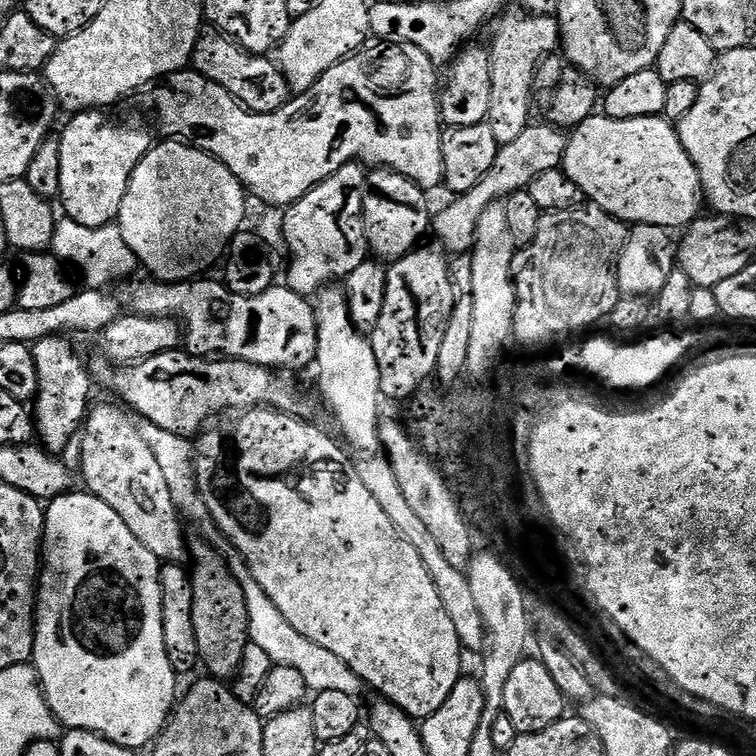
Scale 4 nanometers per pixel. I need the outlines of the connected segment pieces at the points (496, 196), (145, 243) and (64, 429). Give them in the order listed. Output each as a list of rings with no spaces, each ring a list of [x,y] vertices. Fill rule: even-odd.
[[[551,122],[544,124],[529,123],[526,130],[522,130],[519,138],[514,142],[501,145],[499,154],[495,156],[494,165],[487,171],[486,178],[478,182],[474,189],[455,197],[454,202],[444,207],[432,218],[432,232],[442,238],[443,247],[454,254],[464,254],[471,251],[475,243],[478,219],[485,210],[496,201],[520,191],[525,191],[530,184],[546,170],[554,170],[564,163],[569,133],[565,129],[557,128]]]
[[[187,142],[157,143],[146,158],[138,162],[130,178],[126,198],[122,198],[119,226],[126,246],[136,255],[141,265],[153,264],[156,267],[155,279],[161,282],[179,282],[199,277],[203,268],[208,268],[216,259],[221,259],[228,241],[241,231],[244,211],[248,204],[244,201],[246,189],[240,179],[207,152],[192,147]]]
[[[63,335],[47,336],[31,345],[32,357],[38,374],[38,391],[34,401],[34,428],[38,433],[39,443],[47,451],[60,454],[60,451],[77,439],[82,425],[90,411],[88,395],[94,389],[94,380],[89,369],[84,368],[78,353],[72,349],[70,339]]]

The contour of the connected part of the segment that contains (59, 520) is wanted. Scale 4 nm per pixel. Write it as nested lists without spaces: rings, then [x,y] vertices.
[[[69,490],[62,496],[53,496],[46,504],[46,511],[44,513],[44,543],[42,545],[42,571],[40,573],[38,599],[36,602],[36,641],[34,642],[31,663],[35,667],[36,677],[40,679],[40,686],[44,689],[44,697],[50,706],[50,710],[55,714],[56,719],[60,721],[65,729],[81,728],[87,732],[97,732],[99,736],[104,736],[110,742],[114,742],[123,748],[139,750],[139,748],[145,747],[144,749],[147,749],[149,745],[155,741],[156,737],[163,732],[164,726],[168,723],[174,711],[174,705],[178,700],[178,692],[176,696],[176,680],[178,680],[178,673],[170,666],[170,658],[166,658],[166,642],[162,638],[162,586],[160,585],[162,561],[130,532],[130,527],[126,526],[126,522],[122,522],[122,518],[118,518],[118,514],[114,514],[114,510],[110,510],[110,506],[106,506],[106,502],[102,502],[97,496],[93,496],[92,493],[87,490],[76,491],[77,490]]]

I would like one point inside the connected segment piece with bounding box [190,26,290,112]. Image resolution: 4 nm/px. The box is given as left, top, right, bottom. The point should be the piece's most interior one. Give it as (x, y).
(254, 81)

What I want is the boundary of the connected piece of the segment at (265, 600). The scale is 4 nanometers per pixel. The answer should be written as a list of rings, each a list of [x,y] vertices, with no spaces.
[[[230,556],[227,561],[228,569],[234,574],[238,586],[242,586],[242,594],[246,598],[250,643],[266,650],[266,654],[270,654],[273,665],[294,666],[294,670],[302,674],[306,686],[313,693],[339,690],[342,694],[363,697],[366,685],[358,678],[358,674],[354,674],[354,670],[350,670],[350,666],[346,666],[346,662],[338,658],[338,654],[330,654],[330,650],[318,646],[318,642],[310,642],[310,638],[298,634],[298,630],[294,630],[294,626],[290,626],[286,618],[282,618],[282,610],[278,610],[278,606],[270,602],[266,590],[262,590],[262,586],[258,584],[258,578],[254,578],[250,566],[244,560],[236,560],[236,556]]]

